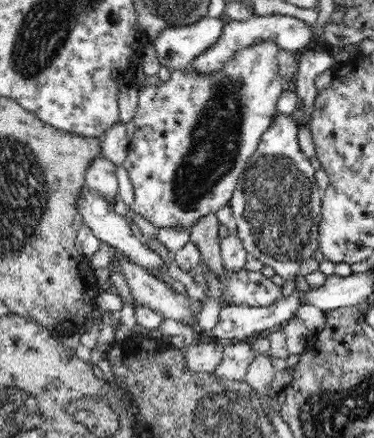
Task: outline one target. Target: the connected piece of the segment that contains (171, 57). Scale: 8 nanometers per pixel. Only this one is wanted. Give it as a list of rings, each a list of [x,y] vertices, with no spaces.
[[[203,17],[195,24],[170,28],[155,40],[150,40],[156,49],[160,66],[168,66],[170,72],[191,67],[192,60],[207,51],[222,34],[225,17]]]

